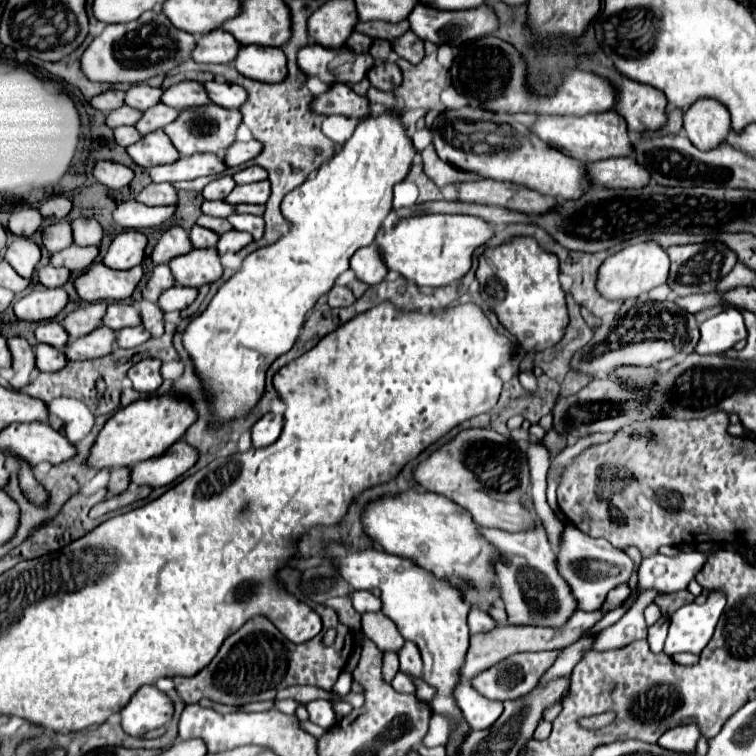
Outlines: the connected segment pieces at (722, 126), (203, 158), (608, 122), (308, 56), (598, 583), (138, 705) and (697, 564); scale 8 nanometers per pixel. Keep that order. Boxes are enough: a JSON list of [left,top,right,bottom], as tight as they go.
[[684,99,730,151],[148,153,228,183],[532,111,634,163],[298,45,374,85],[558,525,636,611],[120,685,174,737],[638,551,708,593]]

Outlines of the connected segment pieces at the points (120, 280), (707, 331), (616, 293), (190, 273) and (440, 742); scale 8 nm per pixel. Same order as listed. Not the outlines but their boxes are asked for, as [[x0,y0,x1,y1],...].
[[76,261,142,301],[696,309,748,355],[596,243,670,301],[168,249,224,287],[422,715,452,747]]

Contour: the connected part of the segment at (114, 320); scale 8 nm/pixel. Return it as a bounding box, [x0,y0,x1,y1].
[104,303,142,331]

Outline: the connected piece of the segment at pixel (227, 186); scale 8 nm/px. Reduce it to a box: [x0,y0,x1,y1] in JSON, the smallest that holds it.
[202,175,236,199]

